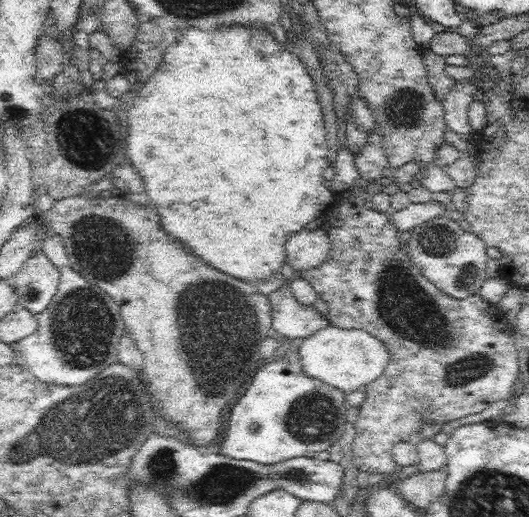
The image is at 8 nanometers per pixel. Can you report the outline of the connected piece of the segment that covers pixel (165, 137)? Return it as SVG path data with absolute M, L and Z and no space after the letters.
M242 24L235 28L219 28L217 32L185 28L165 51L157 72L153 72L153 76L137 89L135 99L127 108L129 138L125 142L126 157L143 176L144 194L147 192L147 196L153 200L163 230L189 244L195 250L195 254L199 254L209 266L253 285L267 280L273 272L282 268L286 262L285 247L288 237L305 229L305 225L312 220L323 216L335 195L323 185L324 170L329 165L329 149L313 79L296 54L287 51L284 45L279 46L276 43L272 35L273 30L269 26L259 28Z

